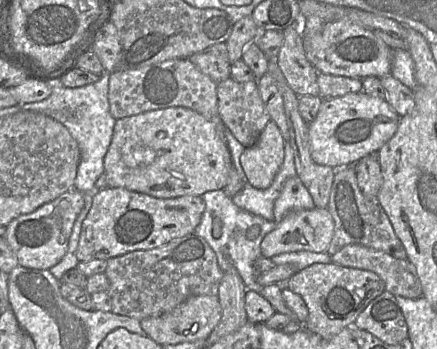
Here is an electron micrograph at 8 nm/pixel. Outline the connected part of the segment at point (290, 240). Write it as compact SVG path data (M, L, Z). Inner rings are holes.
M327 208L293 211L276 223L272 231L267 233L261 242L261 255L272 258L278 254L311 251L327 252L334 234L334 221Z

